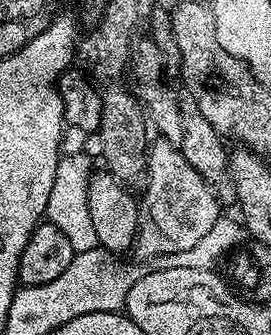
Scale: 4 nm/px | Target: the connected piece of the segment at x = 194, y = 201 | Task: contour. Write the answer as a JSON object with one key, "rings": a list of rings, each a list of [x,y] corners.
{"rings":[[[154,140],[149,147],[149,171],[144,182],[145,198],[139,201],[141,223],[137,226],[135,253],[141,257],[160,259],[187,251],[203,239],[214,226],[223,209],[208,183],[183,159],[180,148],[170,141]]]}

